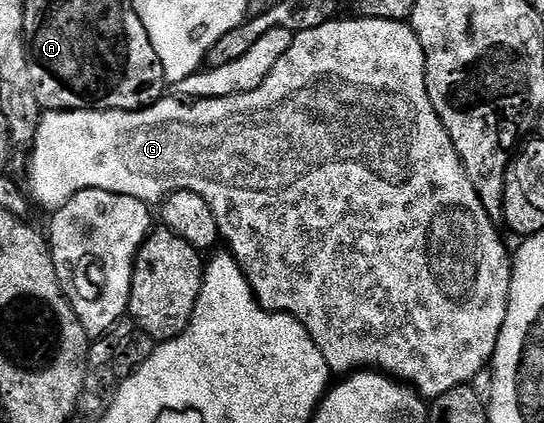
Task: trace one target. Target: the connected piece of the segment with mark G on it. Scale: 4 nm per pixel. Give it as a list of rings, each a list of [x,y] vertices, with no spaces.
[[[356,16],[354,18],[355,21],[339,20],[332,19],[313,31],[294,34],[289,51],[285,51],[285,55],[281,55],[281,59],[277,59],[277,67],[273,67],[273,71],[269,71],[265,83],[261,83],[261,87],[257,87],[248,93],[229,95],[225,99],[205,99],[204,101],[190,99],[167,101],[168,99],[160,99],[154,105],[148,105],[145,109],[57,109],[44,112],[39,119],[35,143],[29,150],[29,156],[31,156],[31,189],[29,185],[29,193],[33,198],[34,204],[36,206],[44,205],[47,211],[60,209],[62,205],[69,203],[69,199],[73,195],[90,189],[113,191],[117,195],[129,195],[133,199],[148,203],[162,202],[164,197],[169,196],[170,193],[176,193],[178,189],[181,191],[193,191],[197,195],[201,195],[201,199],[205,199],[205,203],[209,203],[209,207],[217,219],[220,238],[225,242],[225,245],[227,241],[228,246],[226,245],[226,248],[231,256],[235,258],[235,262],[241,267],[241,271],[247,276],[247,281],[250,283],[252,291],[255,292],[255,297],[259,304],[271,313],[288,313],[290,317],[302,323],[310,344],[312,341],[319,348],[319,353],[323,356],[324,363],[333,372],[339,373],[335,375],[350,375],[356,371],[378,371],[410,385],[411,388],[419,392],[420,397],[434,399],[445,395],[445,391],[453,391],[453,387],[474,382],[474,377],[482,369],[484,372],[490,366],[491,358],[495,356],[497,339],[501,335],[501,327],[505,323],[505,315],[509,307],[513,261],[509,256],[509,249],[507,253],[507,245],[503,242],[503,237],[499,234],[498,227],[495,226],[498,225],[496,218],[491,217],[489,211],[485,211],[477,191],[473,191],[473,183],[469,183],[469,175],[457,155],[457,147],[453,147],[453,139],[449,139],[449,131],[445,131],[445,127],[429,99],[429,91],[425,83],[425,55],[417,35],[411,30],[410,24],[401,21],[390,21],[389,19],[360,16]]]

